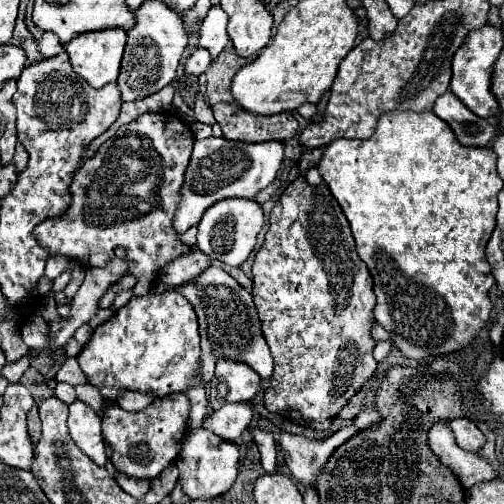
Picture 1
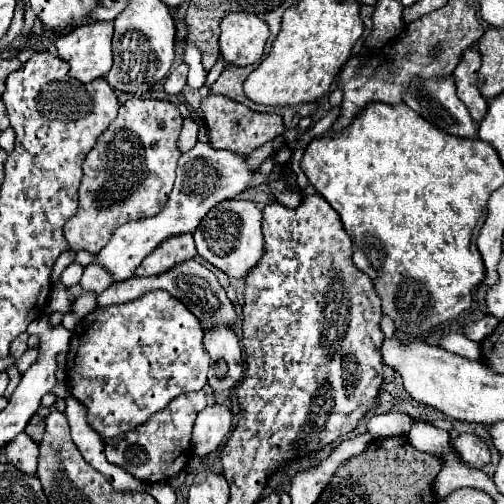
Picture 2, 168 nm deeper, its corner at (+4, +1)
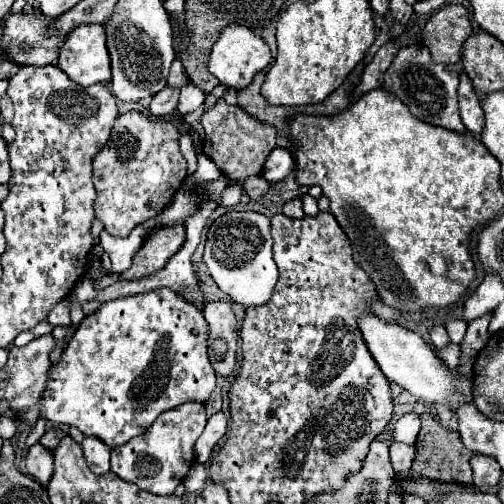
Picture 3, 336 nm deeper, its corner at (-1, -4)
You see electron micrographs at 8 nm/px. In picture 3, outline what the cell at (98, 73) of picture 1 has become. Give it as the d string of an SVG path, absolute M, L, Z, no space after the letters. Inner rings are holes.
M78 25L60 51L58 67L78 85L110 81L110 55L106 51L106 33L102 25Z

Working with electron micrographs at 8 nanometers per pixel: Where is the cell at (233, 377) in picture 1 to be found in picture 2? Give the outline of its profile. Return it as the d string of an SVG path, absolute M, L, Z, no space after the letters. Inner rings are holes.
M213 328L205 334L205 350L211 358L209 368L209 386L213 392L231 392L241 384L245 366L241 344L233 330Z

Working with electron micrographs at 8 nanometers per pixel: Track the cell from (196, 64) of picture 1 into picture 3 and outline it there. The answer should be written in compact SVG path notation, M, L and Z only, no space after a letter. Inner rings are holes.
M164 87L150 103L150 115L154 117L166 117L170 115L178 105L178 89L170 89L170 87Z

